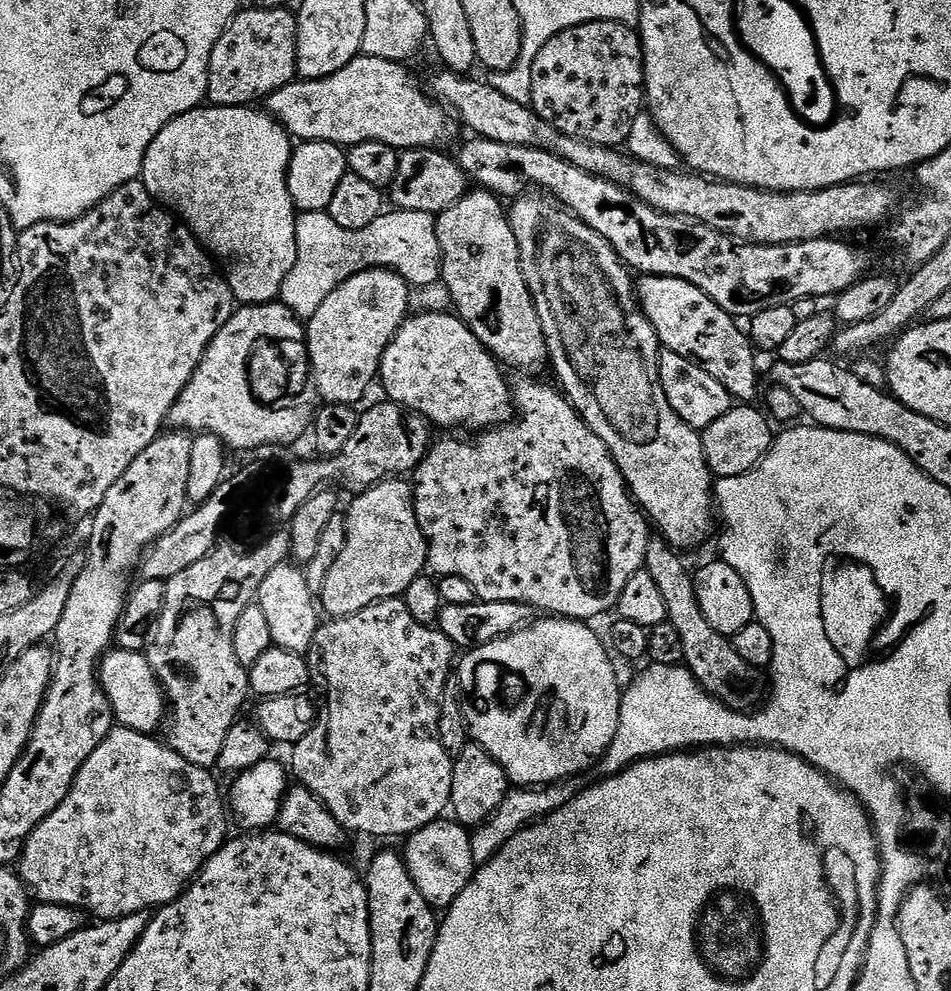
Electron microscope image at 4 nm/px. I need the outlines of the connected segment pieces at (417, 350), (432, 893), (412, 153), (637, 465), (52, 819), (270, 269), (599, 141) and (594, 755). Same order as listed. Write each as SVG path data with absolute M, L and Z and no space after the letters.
M451 311L448 312L420 312L417 316L416 313L409 315L408 319L404 321L404 325L396 331L394 338L390 342L388 349L385 350L384 357L380 363L378 380L381 385L384 383L385 394L383 395L395 404L401 404L404 408L412 409L413 412L424 417L429 425L435 427L437 424L440 428L476 428L472 430L487 430L508 423L514 415L512 388L510 387L510 384L507 384L507 382L504 381L503 374L505 375L505 373L502 371L501 365L498 363L496 357L493 356L487 348L482 346L482 342L478 342L476 335L460 321L460 317L453 314Z
M441 818L412 833L403 844L402 855L414 886L418 886L418 894L434 910L447 910L476 875L478 865L472 853L469 829L455 819Z
M410 148L400 152L398 174L390 189L392 200L401 213L427 212L439 214L450 210L470 190L468 176L462 170L459 159L448 157L449 153L435 148Z
M525 194L516 197L510 204L510 219L514 238L518 238L518 254L522 262L522 274L526 278L526 286L530 286L530 294L534 298L534 306L538 310L538 318L542 318L542 330L546 334L546 346L548 347L548 359L550 368L556 371L559 387L562 389L568 401L573 404L584 421L606 442L618 470L624 475L625 482L628 483L628 491L633 500L640 505L646 513L649 521L653 525L660 527L659 535L667 540L673 548L685 550L684 548L696 548L699 544L704 544L708 540L708 535L712 532L712 516L714 520L714 477L708 468L708 463L704 457L704 442L701 433L697 429L691 428L666 402L666 390L662 390L660 381L660 354L662 345L654 326L646 318L646 314L641 310L634 295L634 276L626 267L620 255L602 238L602 234L595 232L590 226L586 226L569 208L554 196L547 194Z
M113 726L110 730L110 734L106 734L106 738L102 738L102 742L98 746L98 750L94 750L94 754L90 754L90 758L86 758L86 762L82 766L82 770L78 770L78 774L74 778L74 786L70 790L70 794L66 794L66 798L62 802L62 806L58 806L58 810L54 810L54 814L50 814L44 819L40 825L38 825L33 832L30 833L28 839L24 841L24 853L20 855L18 861L18 875L21 880L24 881L29 893L37 901L45 904L61 904L62 906L70 906L71 908L79 908L81 912L87 914L89 917L95 918L97 921L103 922L105 920L121 920L124 916L130 914L138 914L139 912L148 912L149 910L159 910L164 907L165 904L169 904L171 900L177 900L179 896L184 892L184 889L195 880L197 874L204 869L204 863L208 861L213 854L221 846L223 846L229 839L230 833L228 833L228 820L230 824L230 816L226 811L226 796L220 793L220 784L212 777L213 773L209 769L202 766L194 766L194 762L186 762L186 758L182 758L173 748L169 748L167 743L156 741L155 735L147 732L135 732L129 728L122 728L119 726Z
M201 106L174 118L156 135L154 142L150 142L142 173L146 190L156 203L183 220L196 239L219 261L230 290L241 305L275 301L282 290L282 282L286 282L286 274L294 270L298 254L298 211L287 188L294 140L279 120L260 110L256 106Z
M586 22L582 26L574 26L570 30L562 30L542 50L538 50L538 58L534 58L532 63L532 103L530 105L533 112L537 112L554 130L558 130L564 136L569 136L575 140L581 140L587 144L594 144L598 148L620 148L624 146L630 138L630 130L633 129L634 118L646 108L646 93L644 90L644 47L640 41L639 31L631 24L619 24L618 22Z
M540 618L529 624L527 628L520 629L519 632L511 632L509 636L504 636L500 640L463 653L464 661L461 664L459 661L458 664L458 672L460 668L458 687L462 693L462 711L464 720L468 723L468 735L480 745L482 750L486 750L486 754L490 754L494 758L494 762L498 762L502 766L502 770L513 785L524 790L531 790L543 788L546 784L557 784L560 780L571 780L573 776L595 769L596 763L604 757L606 750L614 742L614 734L618 730L618 718L620 717L622 683L620 684L619 678L616 677L616 668L612 665L613 657L610 655L605 641L601 637L600 640L596 637L592 626L579 620Z

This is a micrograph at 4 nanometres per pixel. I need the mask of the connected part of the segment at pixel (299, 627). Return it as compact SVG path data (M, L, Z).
M292 562L274 566L274 570L270 570L266 578L262 578L262 586L256 592L255 603L260 605L268 621L270 638L275 647L301 654L308 653L316 637L316 631L320 629L322 616L318 611L317 597L310 590L303 567Z

